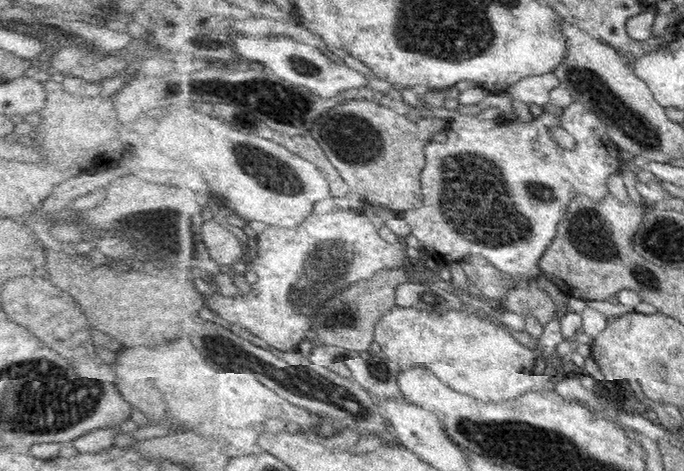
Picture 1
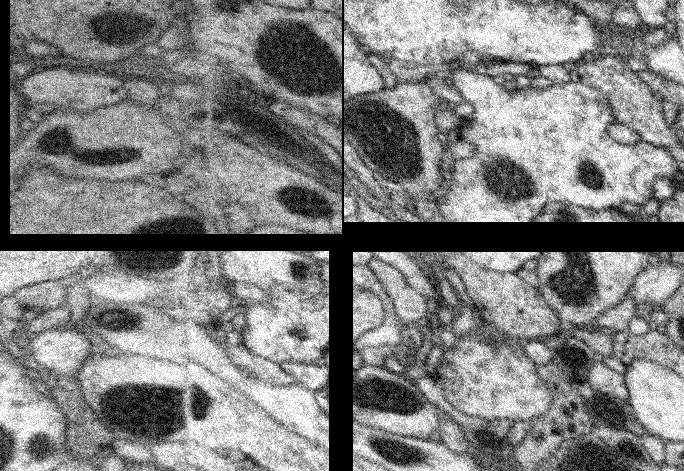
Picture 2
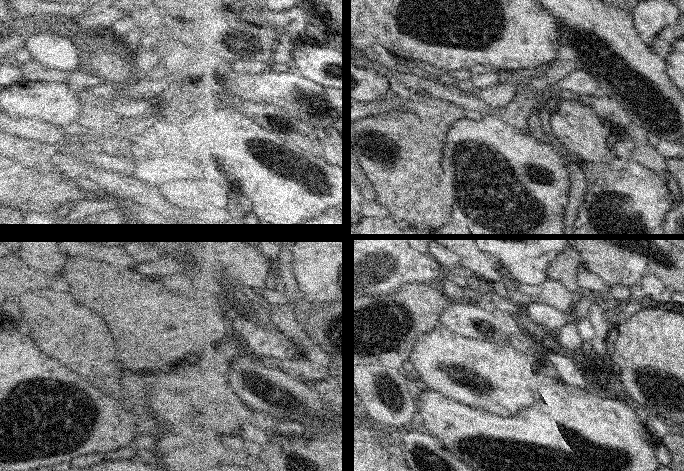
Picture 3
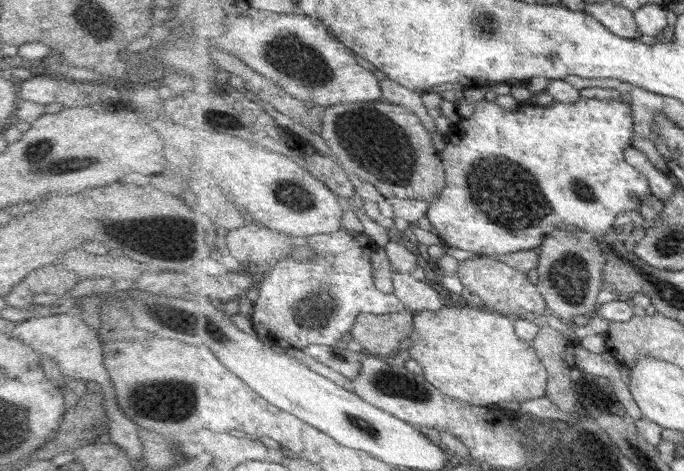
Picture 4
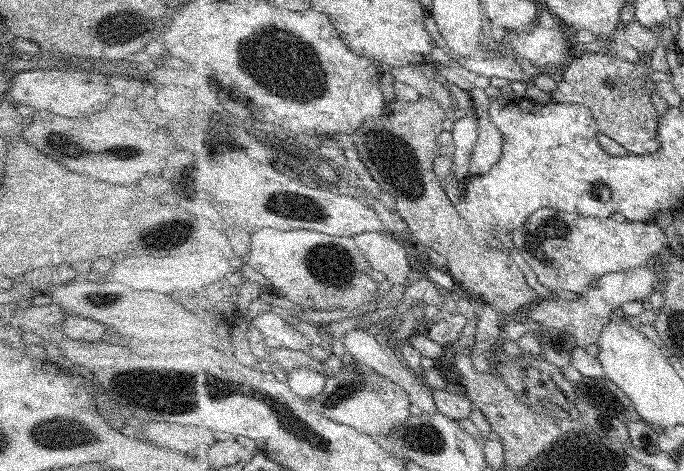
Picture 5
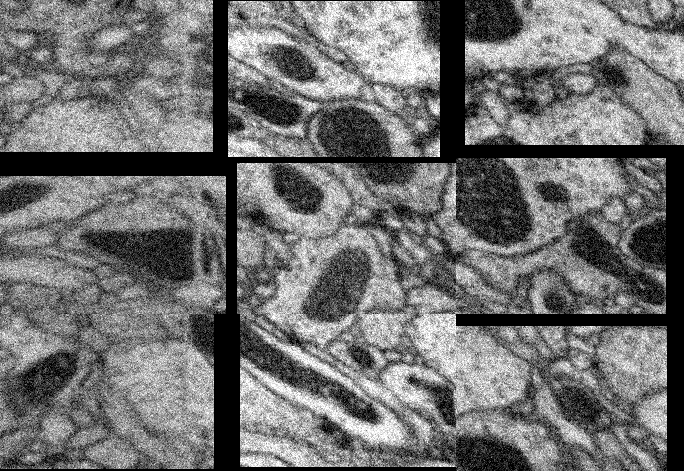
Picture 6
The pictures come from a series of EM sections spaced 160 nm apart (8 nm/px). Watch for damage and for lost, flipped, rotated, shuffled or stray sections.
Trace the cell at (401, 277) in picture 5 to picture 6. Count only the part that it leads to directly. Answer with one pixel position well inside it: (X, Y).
(432, 300)

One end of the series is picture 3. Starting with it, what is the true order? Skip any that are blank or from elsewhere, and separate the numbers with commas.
3, 1, 6, 4, 2, 5

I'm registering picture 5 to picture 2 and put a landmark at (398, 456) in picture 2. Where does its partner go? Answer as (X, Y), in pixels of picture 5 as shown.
(387, 440)

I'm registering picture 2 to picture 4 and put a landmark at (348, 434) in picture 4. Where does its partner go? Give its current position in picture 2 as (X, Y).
(359, 450)

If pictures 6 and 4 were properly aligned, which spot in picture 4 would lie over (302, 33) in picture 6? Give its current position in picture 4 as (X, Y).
(319, 33)

